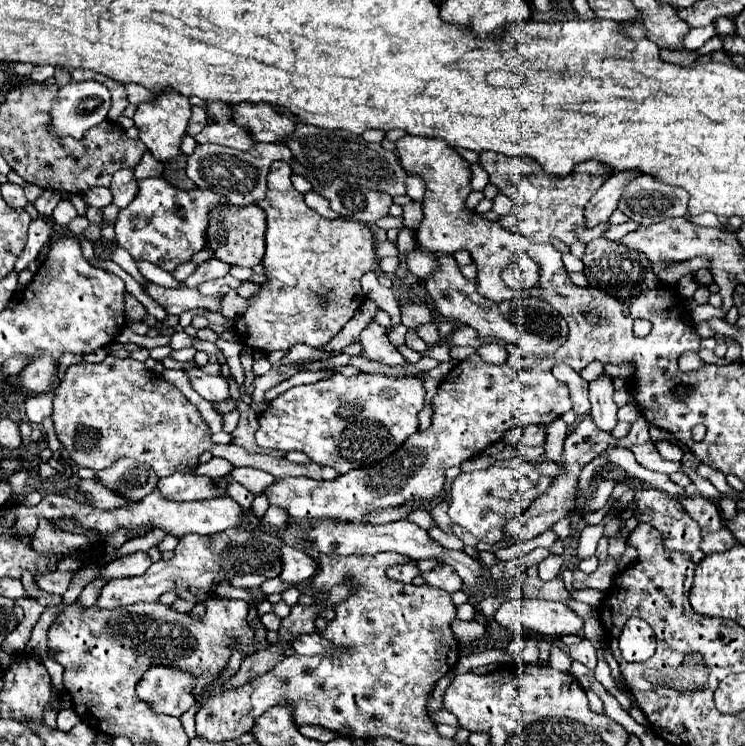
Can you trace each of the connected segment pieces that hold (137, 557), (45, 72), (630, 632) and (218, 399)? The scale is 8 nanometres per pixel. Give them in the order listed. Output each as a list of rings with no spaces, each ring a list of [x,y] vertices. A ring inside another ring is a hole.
[[[131,553],[119,559],[113,559],[111,563],[103,565],[99,569],[99,577],[97,579],[121,579],[121,577],[135,577],[135,575],[143,575],[149,569],[149,555],[147,553]]]
[[[51,65],[38,66],[29,76],[33,82],[43,83],[48,78],[53,77],[54,72],[55,72],[55,67]]]
[[[629,619],[619,635],[619,651],[625,661],[645,661],[655,653],[655,635],[651,627],[639,619]]]
[[[189,369],[187,371],[193,389],[207,401],[211,403],[223,403],[225,399],[229,399],[229,387],[227,381],[221,375],[205,375],[201,369]]]

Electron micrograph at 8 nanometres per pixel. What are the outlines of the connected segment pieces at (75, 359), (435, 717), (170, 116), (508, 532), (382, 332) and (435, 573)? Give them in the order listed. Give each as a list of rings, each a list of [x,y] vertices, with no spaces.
[[[65,353],[59,359],[59,366],[56,373],[56,377],[58,381],[62,381],[65,377],[66,370],[69,366],[73,364],[80,363],[83,360],[83,356],[79,354],[73,353]]]
[[[439,709],[437,713],[428,712],[428,716],[435,724],[447,723],[447,725],[451,725],[451,727],[455,727],[455,729],[461,729],[461,725],[459,725],[459,721],[455,719],[455,715],[451,715],[451,713],[445,711],[445,709]]]
[[[167,89],[159,95],[155,95],[153,101],[139,103],[133,121],[135,121],[135,127],[139,129],[139,139],[147,145],[147,149],[153,153],[153,157],[157,161],[169,161],[179,153],[179,145],[181,145],[181,139],[187,131],[189,117],[191,117],[189,99],[179,95],[173,89]]]
[[[585,415],[585,417],[581,419],[581,423],[575,427],[575,431],[571,431],[571,433],[567,435],[567,439],[565,439],[563,455],[561,455],[563,461],[557,463],[559,475],[553,477],[549,489],[547,489],[543,495],[539,495],[525,513],[521,513],[519,517],[507,521],[507,525],[505,525],[505,537],[507,537],[507,539],[509,539],[509,537],[515,537],[517,541],[529,541],[529,539],[535,539],[537,535],[541,535],[543,531],[547,531],[547,529],[549,529],[553,523],[557,523],[559,519],[565,519],[565,517],[571,513],[571,509],[573,509],[573,505],[575,505],[575,501],[577,501],[577,493],[579,493],[579,473],[581,473],[581,469],[583,469],[593,457],[597,457],[597,455],[603,453],[609,445],[613,445],[613,441],[615,441],[615,439],[611,437],[611,433],[601,431],[601,429],[595,425],[593,417],[591,417],[591,415]]]
[[[371,321],[363,329],[361,343],[363,343],[363,353],[373,361],[379,361],[391,367],[407,363],[407,359],[387,341],[387,329],[381,327],[377,321]]]
[[[437,565],[433,571],[421,573],[421,577],[425,579],[427,585],[431,585],[435,589],[443,589],[447,593],[463,591],[463,581],[459,579],[459,575],[455,575],[455,571],[451,571],[451,567]]]

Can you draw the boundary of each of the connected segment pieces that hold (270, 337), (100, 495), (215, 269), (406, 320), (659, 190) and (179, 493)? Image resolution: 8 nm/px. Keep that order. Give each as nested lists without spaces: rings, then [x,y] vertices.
[[[273,163],[269,177],[267,177],[267,199],[259,201],[259,207],[267,213],[267,251],[265,251],[265,271],[267,281],[261,283],[257,295],[249,301],[249,309],[237,319],[237,333],[241,333],[241,343],[255,347],[259,351],[285,351],[285,345],[305,343],[311,347],[323,347],[327,343],[327,329],[329,339],[333,339],[341,327],[355,315],[359,305],[363,303],[363,289],[361,277],[367,271],[377,267],[375,261],[375,241],[373,233],[367,225],[351,219],[335,219],[329,221],[321,217],[317,211],[309,209],[303,201],[303,195],[295,191],[291,183],[291,167],[287,163]]]
[[[83,479],[81,489],[91,495],[95,507],[99,507],[99,509],[103,509],[103,507],[121,507],[123,503],[131,503],[129,499],[119,499],[117,495],[111,495],[111,489],[103,487],[95,479]]]
[[[209,259],[207,263],[199,265],[199,267],[195,269],[195,273],[189,275],[183,283],[185,283],[187,287],[199,287],[199,285],[205,283],[205,281],[225,277],[225,275],[229,273],[229,269],[231,269],[231,265],[227,265],[227,263],[219,261],[219,259]]]
[[[403,305],[399,309],[401,309],[401,323],[407,329],[417,329],[419,325],[431,323],[435,319],[433,309],[427,305]]]
[[[641,175],[627,185],[619,209],[639,225],[659,223],[665,217],[687,215],[689,195],[679,185],[667,185],[653,175]]]
[[[175,473],[157,481],[157,491],[169,501],[193,501],[219,497],[219,491],[211,487],[209,477],[197,477],[193,473]]]

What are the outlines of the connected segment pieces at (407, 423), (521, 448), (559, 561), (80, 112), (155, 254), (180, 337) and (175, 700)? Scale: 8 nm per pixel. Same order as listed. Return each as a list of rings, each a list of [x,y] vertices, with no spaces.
[[[335,373],[329,379],[291,387],[289,391],[275,397],[267,409],[259,415],[259,429],[255,441],[263,449],[281,451],[303,451],[313,459],[313,463],[329,465],[339,473],[351,469],[361,469],[383,461],[387,455],[395,453],[419,427],[419,411],[425,405],[425,385],[419,377],[385,377],[375,373],[363,373],[359,377],[343,377]]]
[[[517,444],[514,446],[525,459],[529,459],[531,463],[535,463],[535,461],[539,461],[539,457],[543,457],[543,447],[528,447],[522,444]]]
[[[549,555],[547,559],[543,559],[539,563],[539,577],[543,581],[549,581],[549,579],[555,579],[561,571],[561,565],[563,565],[563,557],[561,555]]]
[[[81,81],[81,83],[69,83],[59,89],[57,101],[51,107],[51,131],[55,135],[71,135],[75,139],[83,137],[87,129],[107,119],[107,113],[111,109],[111,93],[109,89],[99,81]]]
[[[163,177],[141,179],[139,193],[117,215],[115,241],[119,247],[127,249],[135,261],[149,261],[171,273],[179,263],[189,261],[207,245],[209,213],[223,203],[227,203],[227,199],[213,191],[181,191],[169,185]]]
[[[177,331],[177,333],[173,333],[173,337],[171,337],[171,347],[173,349],[183,349],[187,347],[191,347],[193,345],[193,337],[189,337],[185,331]]]
[[[151,665],[139,679],[135,691],[155,713],[181,717],[193,703],[197,677],[169,665]]]

